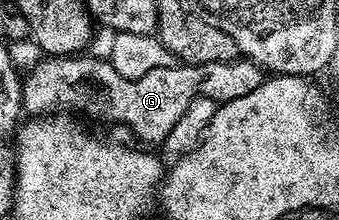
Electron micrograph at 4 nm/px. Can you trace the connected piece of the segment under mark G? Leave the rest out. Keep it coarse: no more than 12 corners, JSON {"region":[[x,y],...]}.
{"region":[[91,53],[23,76],[29,116],[81,111],[160,145],[199,95],[254,93],[247,57],[124,79]]}

